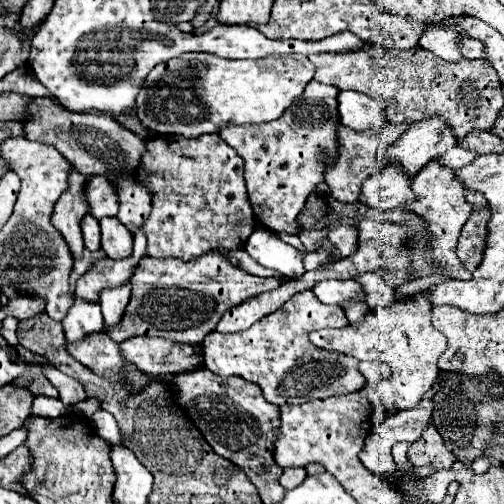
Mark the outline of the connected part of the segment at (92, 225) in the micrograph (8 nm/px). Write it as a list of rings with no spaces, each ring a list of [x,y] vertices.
[[[86,214],[80,222],[82,226],[82,236],[84,236],[84,246],[88,250],[100,250],[100,224],[92,214]]]

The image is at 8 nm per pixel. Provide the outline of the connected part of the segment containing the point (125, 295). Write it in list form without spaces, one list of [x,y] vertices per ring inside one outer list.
[[[130,284],[118,286],[118,288],[106,288],[100,294],[100,306],[104,314],[104,328],[110,330],[110,326],[118,324],[124,316],[126,304],[130,300]]]

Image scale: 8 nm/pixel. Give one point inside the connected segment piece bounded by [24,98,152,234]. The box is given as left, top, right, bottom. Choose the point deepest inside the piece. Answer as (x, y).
(97, 145)

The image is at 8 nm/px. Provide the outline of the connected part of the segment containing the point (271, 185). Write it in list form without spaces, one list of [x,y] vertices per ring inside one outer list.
[[[308,82],[304,94],[288,110],[268,124],[226,126],[220,130],[222,140],[244,160],[244,180],[248,200],[258,224],[272,232],[300,234],[296,216],[304,208],[308,194],[324,182],[326,168],[338,158],[338,122],[336,110],[340,90],[336,86]]]

